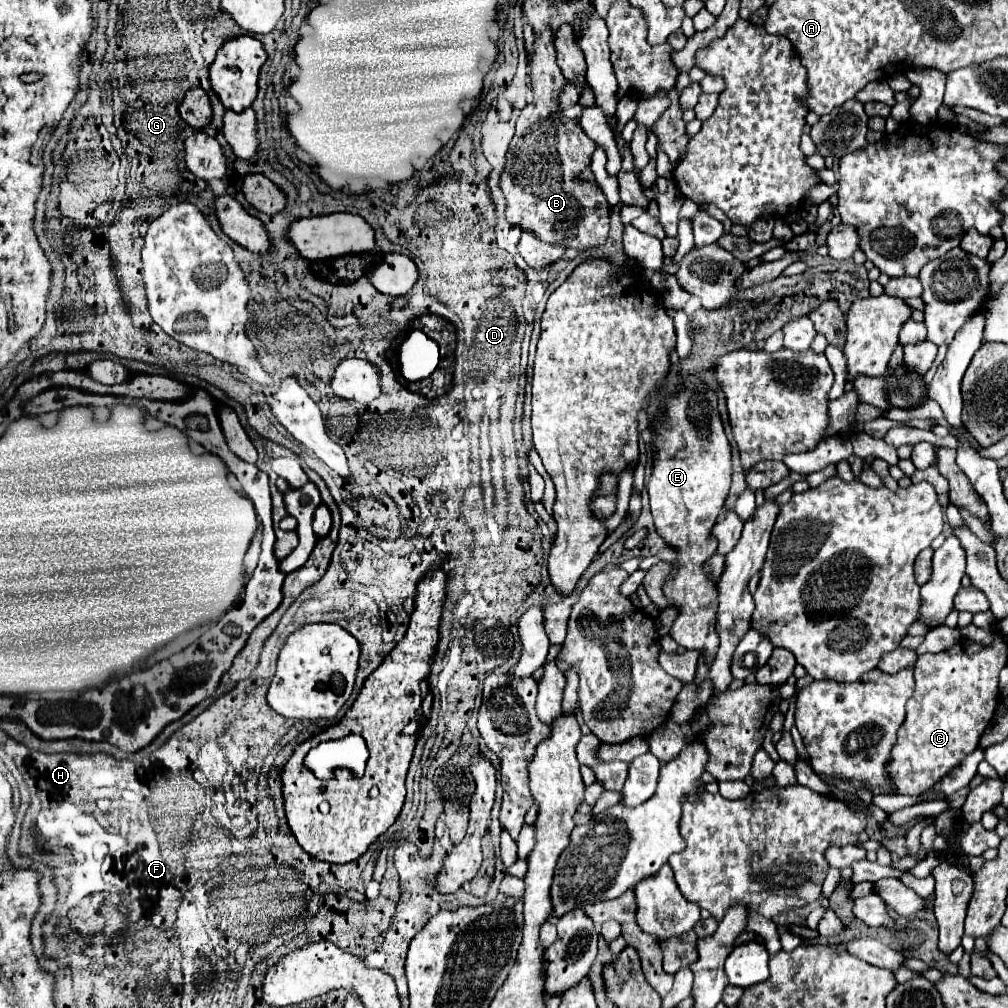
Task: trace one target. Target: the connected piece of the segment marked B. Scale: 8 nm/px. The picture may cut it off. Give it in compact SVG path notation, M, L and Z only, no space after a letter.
M544 31L534 39L530 81L534 101L522 109L516 121L516 135L510 143L506 169L500 179L508 203L506 221L536 231L542 241L552 245L576 247L580 251L604 245L610 231L606 195L594 181L580 179L580 173L592 163L596 143L574 119L564 117L560 103L556 103L556 93L564 89L566 79L556 65L550 31Z

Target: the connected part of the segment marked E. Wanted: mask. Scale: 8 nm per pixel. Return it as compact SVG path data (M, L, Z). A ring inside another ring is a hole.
M710 377L702 379L690 379L682 385L680 393L672 397L666 405L666 415L656 421L658 435L656 435L656 451L654 451L654 473L648 481L648 493L650 493L650 509L652 517L656 523L656 531L660 537L670 543L678 551L678 559L674 561L678 573L668 579L664 585L664 595L672 601L672 605L680 607L680 615L670 627L670 637L686 647L686 649L696 649L696 651L706 651L706 661L710 663L716 649L718 649L718 635L714 629L714 619L716 619L716 585L702 573L702 565L706 559L712 557L716 551L716 541L708 541L710 531L722 511L724 499L730 489L730 445L722 429L720 415L716 411L716 401L718 401L718 387Z

